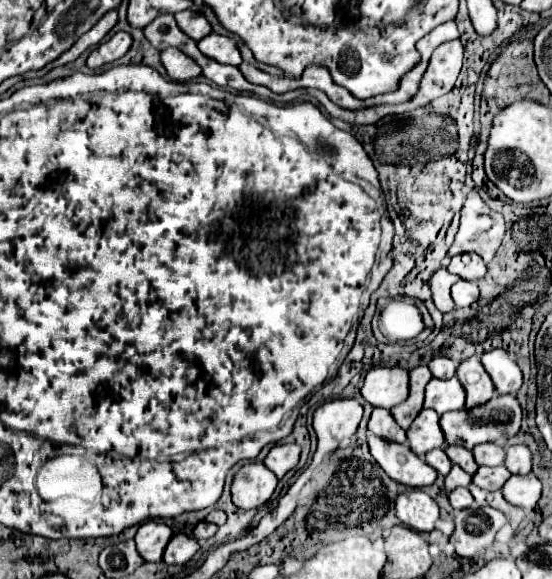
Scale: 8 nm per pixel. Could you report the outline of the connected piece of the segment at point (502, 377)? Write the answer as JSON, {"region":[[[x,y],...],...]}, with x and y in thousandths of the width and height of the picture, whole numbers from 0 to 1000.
{"region":[[[915,601],[886,604],[871,615],[879,639],[886,642],[904,680],[929,680],[944,670],[944,636],[922,618]]]}

